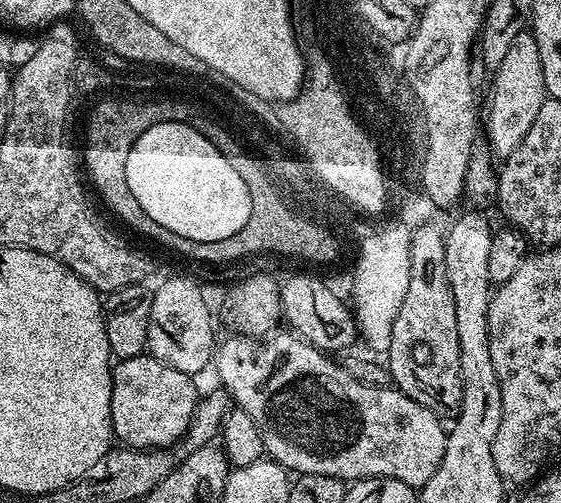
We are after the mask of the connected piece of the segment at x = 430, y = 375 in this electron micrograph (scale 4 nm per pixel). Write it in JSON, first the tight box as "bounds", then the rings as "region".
{"bounds":[385,224,463,416],"region":[[[435,224],[419,227],[413,232],[412,243],[409,244],[409,286],[405,291],[400,310],[397,312],[396,320],[393,321],[392,335],[390,337],[389,348],[385,353],[385,365],[394,389],[401,391],[409,400],[429,408],[434,414],[440,416],[454,415],[461,404],[461,392],[463,391],[463,381],[461,380],[461,356],[459,355],[459,341],[457,340],[457,312],[453,305],[453,288],[449,288],[449,272],[445,272],[445,244],[443,243],[445,234],[442,229],[438,230]]]}

